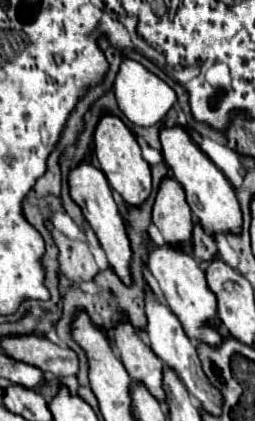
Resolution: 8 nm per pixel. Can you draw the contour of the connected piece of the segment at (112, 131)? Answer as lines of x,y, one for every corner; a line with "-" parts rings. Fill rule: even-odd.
103,116
97,130
95,130
95,156
101,164
109,186
121,194
125,204
141,206
151,194
151,168
141,156
141,148
129,128
113,116

